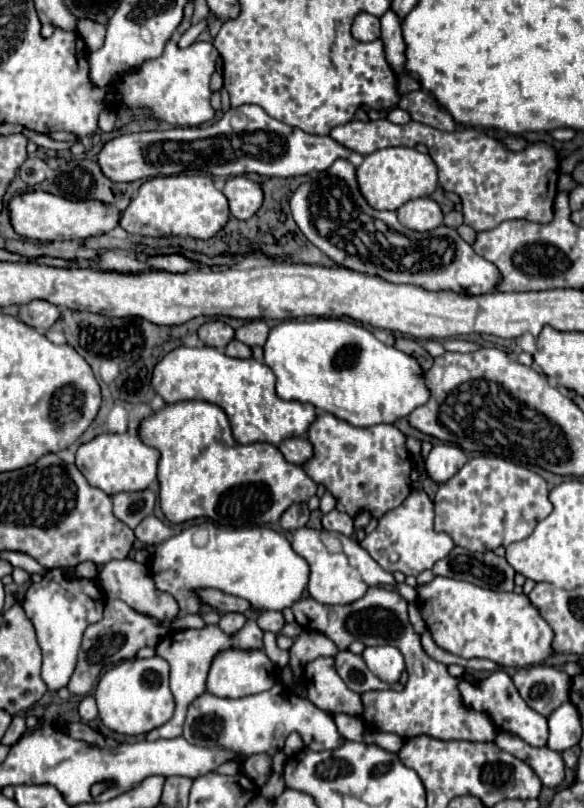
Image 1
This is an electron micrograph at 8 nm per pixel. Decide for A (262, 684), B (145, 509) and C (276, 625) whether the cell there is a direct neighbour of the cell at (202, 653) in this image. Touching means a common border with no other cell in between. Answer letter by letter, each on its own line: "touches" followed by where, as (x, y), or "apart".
A: touches (224, 651)
B: apart
C: touches (259, 626)

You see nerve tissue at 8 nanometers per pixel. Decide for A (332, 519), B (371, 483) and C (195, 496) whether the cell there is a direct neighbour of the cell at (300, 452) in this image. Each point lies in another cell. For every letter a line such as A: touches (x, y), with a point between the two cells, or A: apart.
A: apart
B: touches (313, 449)
C: touches (286, 459)

